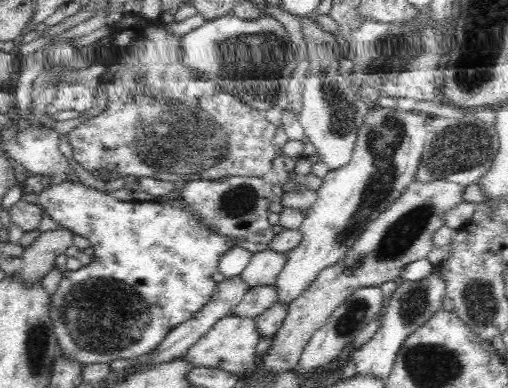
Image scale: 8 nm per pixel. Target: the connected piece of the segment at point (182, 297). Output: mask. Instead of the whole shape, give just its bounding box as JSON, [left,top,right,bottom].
[36,181,237,366]

